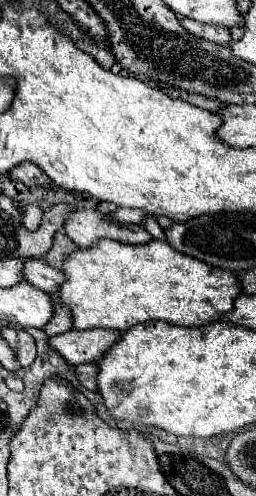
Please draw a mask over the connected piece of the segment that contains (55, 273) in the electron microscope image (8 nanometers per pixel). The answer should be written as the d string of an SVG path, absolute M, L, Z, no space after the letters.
M28 259L26 261L24 277L26 277L28 283L46 291L48 295L54 295L58 291L58 285L62 283L62 271L50 267L48 263L38 261L38 259Z

